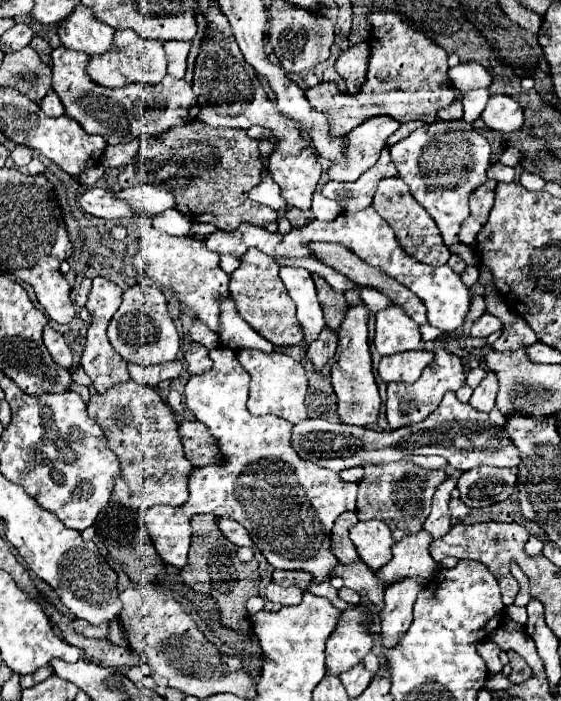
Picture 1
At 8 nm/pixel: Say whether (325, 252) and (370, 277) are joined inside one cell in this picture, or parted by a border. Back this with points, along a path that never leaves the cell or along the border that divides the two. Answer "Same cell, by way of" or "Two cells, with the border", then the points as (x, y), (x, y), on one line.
Same cell, by way of (359, 269)

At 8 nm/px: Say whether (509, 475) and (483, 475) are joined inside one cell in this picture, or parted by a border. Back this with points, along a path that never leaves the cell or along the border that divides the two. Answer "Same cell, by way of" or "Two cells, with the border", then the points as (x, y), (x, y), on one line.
Same cell, by way of (496, 473)

